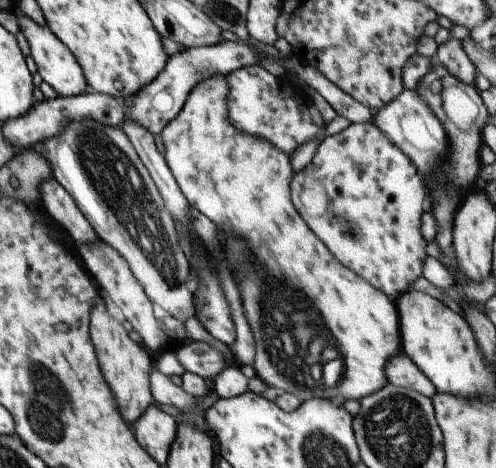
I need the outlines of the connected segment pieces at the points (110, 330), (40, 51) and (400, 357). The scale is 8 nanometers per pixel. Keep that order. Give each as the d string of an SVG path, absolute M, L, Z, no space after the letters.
M99 295L93 300L90 316L89 331L100 370L107 384L111 386L123 420L132 426L133 422L137 421L148 406L154 402L150 392L149 377L153 361L150 360L150 355L144 346L132 341L122 323L116 321L108 313L102 296Z
M18 5L14 6L14 8L16 10L12 13L17 18L22 34L28 40L31 50L30 56L34 59L37 72L43 78L43 81L50 84L61 97L73 97L90 92L82 67L78 64L76 57L70 52L70 49L50 30L48 25L42 26L36 23Z
M403 352L386 361L385 375L391 385L418 391L428 398L437 392L432 381Z

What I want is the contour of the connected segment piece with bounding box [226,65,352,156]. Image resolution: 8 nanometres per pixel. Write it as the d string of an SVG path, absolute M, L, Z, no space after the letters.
M260 65L247 66L232 71L226 76L229 84L227 105L229 121L243 133L265 138L288 156L303 142L314 137L335 135L352 124L345 116L338 115L330 124L325 124L322 115L302 89L288 78L275 77Z

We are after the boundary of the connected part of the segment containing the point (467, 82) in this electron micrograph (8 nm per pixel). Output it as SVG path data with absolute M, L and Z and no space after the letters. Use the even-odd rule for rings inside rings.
M450 35L446 42L438 44L435 62L442 63L457 79L464 83L464 87L474 87L474 80L478 72L468 58L461 40Z

